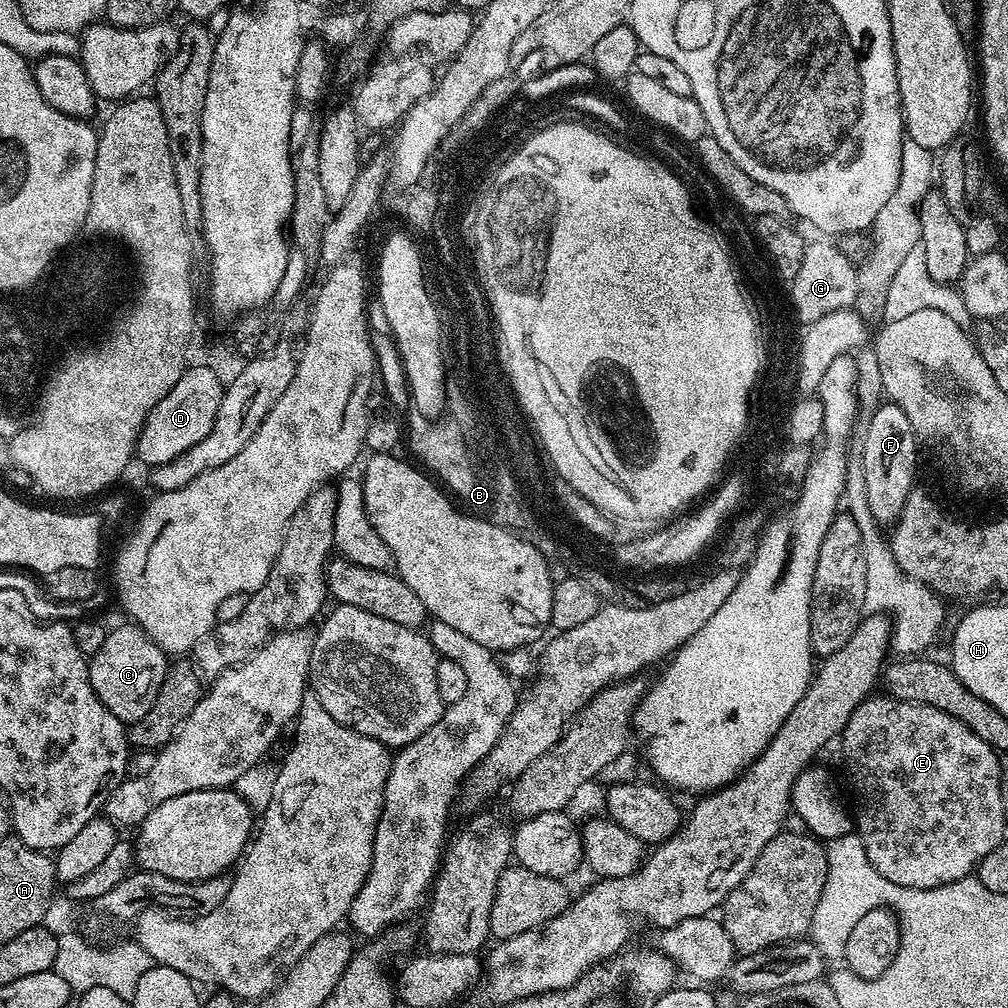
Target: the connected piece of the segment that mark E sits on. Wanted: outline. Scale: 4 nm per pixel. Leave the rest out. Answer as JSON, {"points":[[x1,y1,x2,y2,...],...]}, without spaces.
{"points":[[873,694,850,714,850,722,838,737,839,744,844,751,848,788,856,799,854,832,860,836,870,864,883,878,912,888,937,888,958,882,973,875,986,854,1005,843,1001,757,958,718,934,706]]}

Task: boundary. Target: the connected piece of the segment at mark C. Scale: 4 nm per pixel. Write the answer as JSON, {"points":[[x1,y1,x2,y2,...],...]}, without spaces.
{"points":[[123,622,109,631,106,642,88,660,88,681,94,694,125,726,131,726,150,714,154,698,166,678,170,660,137,624]]}

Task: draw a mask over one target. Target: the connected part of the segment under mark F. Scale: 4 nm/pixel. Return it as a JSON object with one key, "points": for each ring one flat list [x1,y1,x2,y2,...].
{"points":[[884,402,871,419,865,442,866,495,870,512,874,520,881,525,895,525,903,514,908,495,917,479,915,476,918,443,915,432,902,409,894,403]]}

